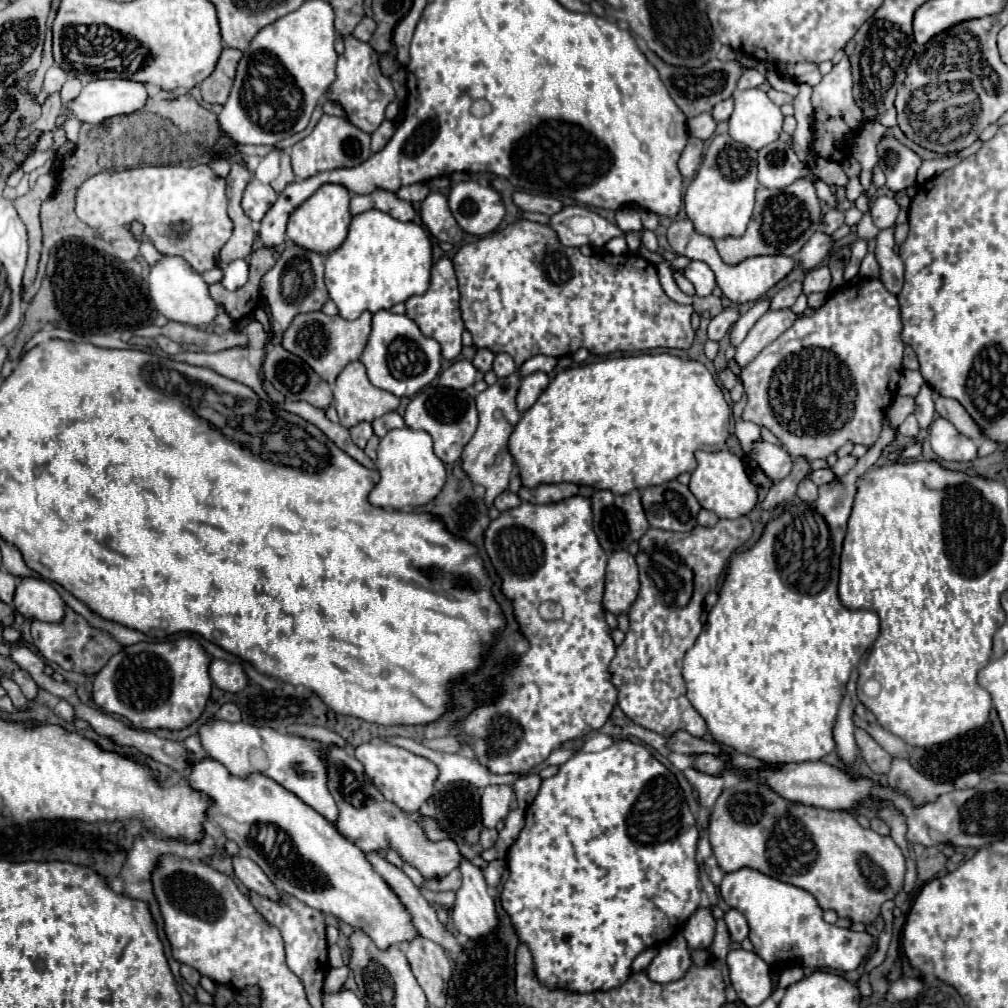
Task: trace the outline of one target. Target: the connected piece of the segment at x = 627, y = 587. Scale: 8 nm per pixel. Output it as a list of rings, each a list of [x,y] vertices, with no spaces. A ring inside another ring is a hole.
[[[621,550],[609,558],[607,564],[607,584],[605,584],[605,610],[613,612],[615,616],[627,614],[631,604],[637,600],[639,594],[639,570],[635,558]]]

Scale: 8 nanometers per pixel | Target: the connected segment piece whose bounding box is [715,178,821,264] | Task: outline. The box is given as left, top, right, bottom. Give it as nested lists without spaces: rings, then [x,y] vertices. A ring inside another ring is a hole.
[[[801,178],[783,190],[765,190],[757,188],[753,218],[747,226],[747,232],[741,238],[717,240],[717,252],[725,264],[739,264],[751,256],[795,256],[801,252],[803,244],[819,230],[821,226],[821,206],[815,194],[815,182],[811,178]]]

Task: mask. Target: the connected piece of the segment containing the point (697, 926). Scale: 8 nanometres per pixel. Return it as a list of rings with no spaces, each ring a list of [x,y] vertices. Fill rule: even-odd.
[[[701,906],[683,926],[683,936],[691,948],[707,950],[715,938],[715,918],[709,906]]]

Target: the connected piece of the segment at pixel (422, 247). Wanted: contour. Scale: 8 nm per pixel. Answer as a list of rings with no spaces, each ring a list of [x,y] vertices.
[[[367,210],[353,216],[347,240],[327,256],[325,284],[339,314],[355,320],[365,310],[375,314],[377,310],[389,310],[411,296],[423,294],[429,288],[431,266],[431,242],[423,226],[399,222],[379,210]]]

